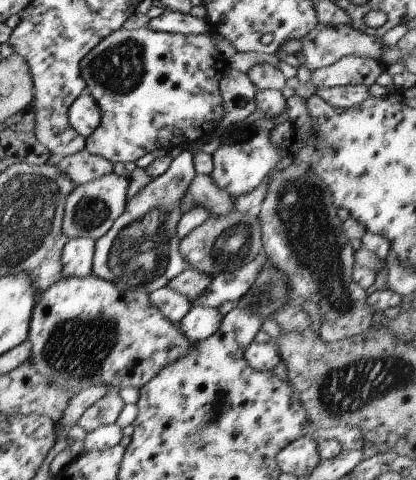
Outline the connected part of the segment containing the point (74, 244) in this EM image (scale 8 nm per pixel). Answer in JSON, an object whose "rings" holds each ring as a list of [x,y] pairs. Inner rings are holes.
{"rings":[[[88,237],[70,238],[61,251],[61,277],[86,277],[91,274],[94,240]]]}

